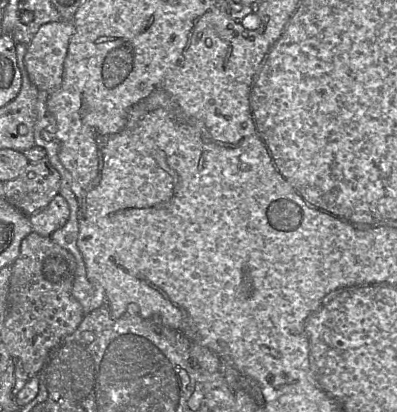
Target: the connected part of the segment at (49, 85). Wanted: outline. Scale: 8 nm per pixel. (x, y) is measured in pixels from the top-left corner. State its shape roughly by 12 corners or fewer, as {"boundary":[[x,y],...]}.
{"boundary":[[73,22],[42,25],[24,63],[38,90],[61,85]]}

